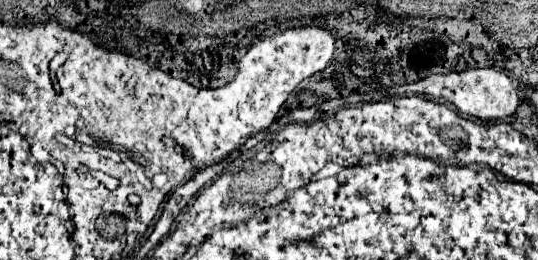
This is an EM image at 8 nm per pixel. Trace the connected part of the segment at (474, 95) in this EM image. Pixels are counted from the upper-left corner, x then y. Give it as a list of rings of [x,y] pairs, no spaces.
[[[467,69],[467,71],[461,71],[461,73],[432,74],[424,79],[432,79],[433,87],[429,85],[427,89],[429,91],[433,89],[433,97],[443,97],[445,101],[453,103],[459,113],[463,113],[467,117],[477,117],[477,119],[483,119],[483,121],[497,121],[497,119],[503,119],[503,117],[511,117],[515,113],[517,105],[519,105],[517,91],[513,89],[511,79],[503,71],[495,71],[495,69]]]

